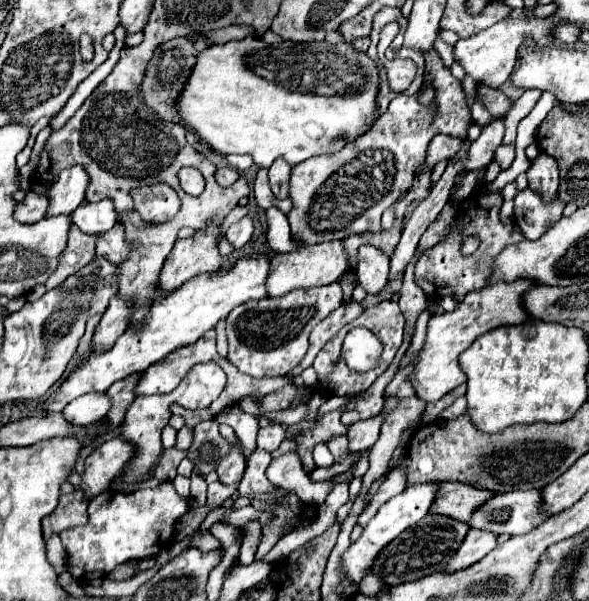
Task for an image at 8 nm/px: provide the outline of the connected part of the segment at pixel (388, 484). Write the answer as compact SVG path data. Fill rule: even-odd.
M400 465L400 467L396 467L396 469L386 477L386 481L380 485L378 493L372 497L370 505L368 505L368 507L364 509L364 513L358 517L358 525L366 527L368 521L378 513L378 509L380 509L390 497L402 493L402 489L408 485L408 481L406 481L406 471L404 471L404 469L406 469L406 467Z

